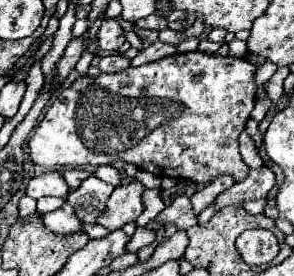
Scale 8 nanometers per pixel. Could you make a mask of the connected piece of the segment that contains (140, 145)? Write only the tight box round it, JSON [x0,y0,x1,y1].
[30,52,258,184]

